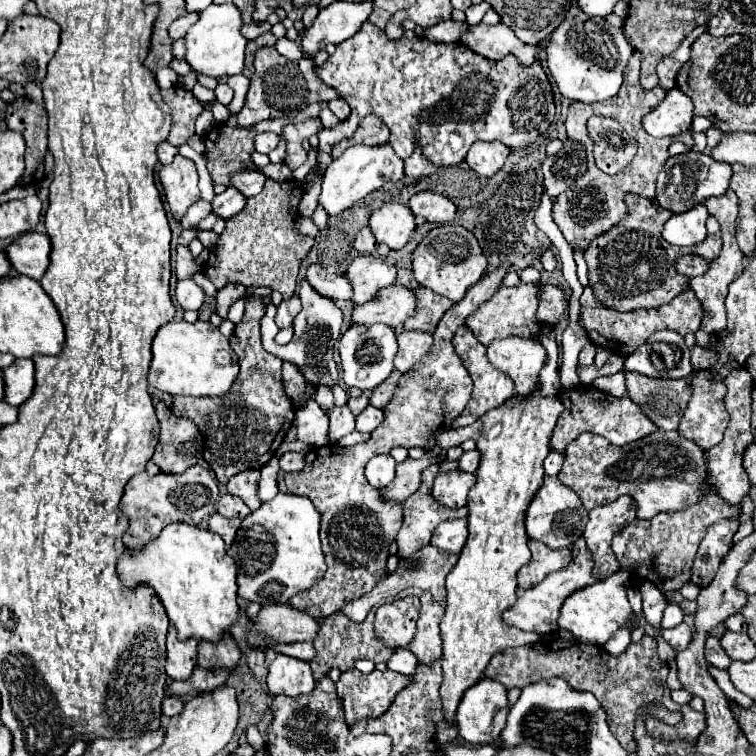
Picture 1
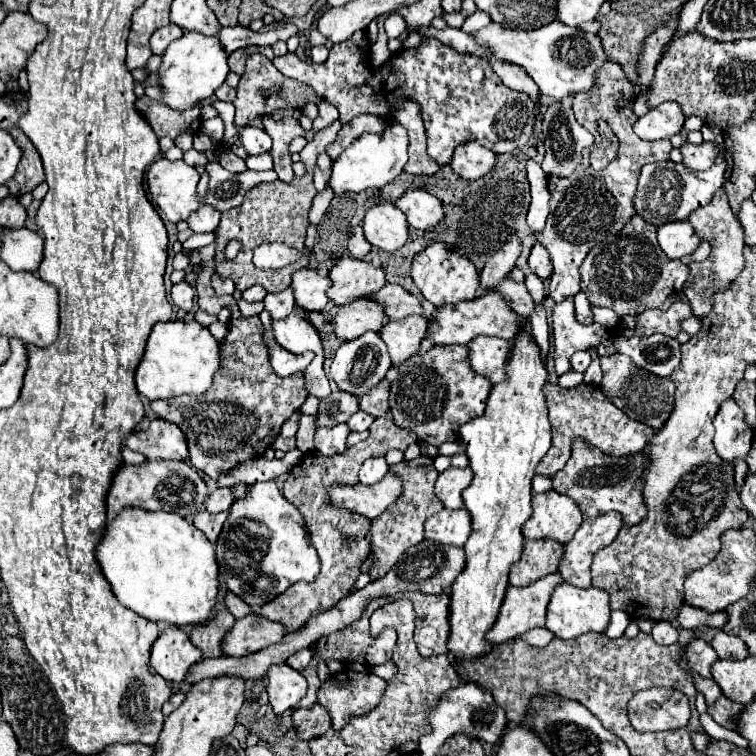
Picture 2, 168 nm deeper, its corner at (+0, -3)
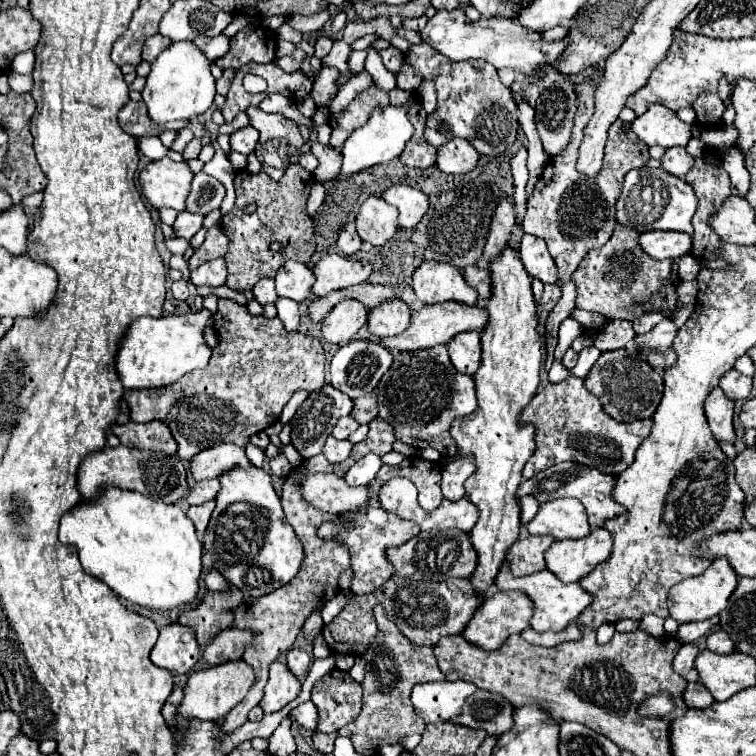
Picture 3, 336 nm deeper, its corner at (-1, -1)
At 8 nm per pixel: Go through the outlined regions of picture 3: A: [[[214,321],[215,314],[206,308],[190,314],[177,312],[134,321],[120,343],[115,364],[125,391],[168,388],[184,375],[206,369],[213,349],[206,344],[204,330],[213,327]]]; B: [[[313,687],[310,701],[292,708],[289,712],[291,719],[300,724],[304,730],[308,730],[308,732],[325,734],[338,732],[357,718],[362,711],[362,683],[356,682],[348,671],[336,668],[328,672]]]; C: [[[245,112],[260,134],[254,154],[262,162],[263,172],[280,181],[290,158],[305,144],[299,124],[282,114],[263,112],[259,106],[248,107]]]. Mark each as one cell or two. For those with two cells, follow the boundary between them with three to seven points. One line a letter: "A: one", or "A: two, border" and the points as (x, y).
A: one
B: two, border (310, 701), (317, 710), (317, 732)
C: one

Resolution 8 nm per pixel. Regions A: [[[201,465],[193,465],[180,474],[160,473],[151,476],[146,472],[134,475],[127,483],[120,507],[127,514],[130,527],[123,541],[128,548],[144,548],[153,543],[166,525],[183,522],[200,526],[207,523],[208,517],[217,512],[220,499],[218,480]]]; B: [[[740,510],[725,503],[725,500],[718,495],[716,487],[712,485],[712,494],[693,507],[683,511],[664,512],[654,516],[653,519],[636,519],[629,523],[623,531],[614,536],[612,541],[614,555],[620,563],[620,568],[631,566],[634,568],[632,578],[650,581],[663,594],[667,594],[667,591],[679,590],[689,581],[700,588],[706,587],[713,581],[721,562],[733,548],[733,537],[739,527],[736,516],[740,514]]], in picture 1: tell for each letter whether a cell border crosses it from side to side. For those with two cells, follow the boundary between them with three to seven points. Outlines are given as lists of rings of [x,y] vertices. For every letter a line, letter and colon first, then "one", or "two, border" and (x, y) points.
A: one
B: two, border (735, 518), (729, 517), (716, 520), (705, 531), (695, 553), (690, 580)

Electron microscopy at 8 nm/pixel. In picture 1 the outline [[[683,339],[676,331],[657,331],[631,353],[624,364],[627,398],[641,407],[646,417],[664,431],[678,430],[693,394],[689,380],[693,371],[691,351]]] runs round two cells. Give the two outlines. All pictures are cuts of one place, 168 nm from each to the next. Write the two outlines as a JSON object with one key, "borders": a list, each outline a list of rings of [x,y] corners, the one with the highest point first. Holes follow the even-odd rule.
{"borders":[[[[672,330],[651,334],[642,347],[627,357],[624,373],[640,373],[655,379],[690,378],[691,351],[684,337]]],[[[624,373],[627,398],[641,407],[658,429],[678,430],[693,391],[688,378],[655,379],[640,373]]]]}

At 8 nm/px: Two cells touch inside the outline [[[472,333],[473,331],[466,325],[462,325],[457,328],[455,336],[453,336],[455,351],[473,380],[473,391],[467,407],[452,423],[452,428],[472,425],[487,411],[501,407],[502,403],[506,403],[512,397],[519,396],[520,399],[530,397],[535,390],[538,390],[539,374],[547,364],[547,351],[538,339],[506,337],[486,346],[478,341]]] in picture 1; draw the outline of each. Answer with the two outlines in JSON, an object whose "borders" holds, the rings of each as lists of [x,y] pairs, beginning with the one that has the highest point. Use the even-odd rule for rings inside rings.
{"borders":[[[[462,325],[457,328],[455,336],[453,336],[455,351],[457,351],[457,355],[461,358],[463,365],[466,367],[466,371],[469,372],[469,376],[473,380],[473,391],[466,405],[467,407],[464,408],[465,410],[462,411],[459,417],[452,423],[452,428],[472,425],[490,409],[501,407],[502,403],[506,403],[506,401],[509,401],[512,397],[516,397],[512,379],[510,379],[506,373],[498,371],[498,369],[489,362],[486,355],[486,345],[478,341],[472,333],[473,331],[468,329],[466,325]]],[[[506,337],[486,346],[486,355],[498,371],[512,379],[520,399],[528,398],[538,390],[539,374],[548,359],[541,341]]]]}

